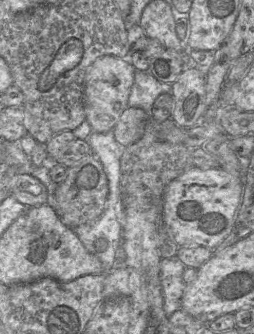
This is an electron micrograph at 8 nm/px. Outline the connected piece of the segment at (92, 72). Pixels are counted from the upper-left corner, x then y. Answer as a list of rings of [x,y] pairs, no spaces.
[[[112,55],[97,58],[88,68],[85,76],[85,114],[93,132],[105,133],[113,130],[121,114],[128,107],[135,71],[129,59]]]

